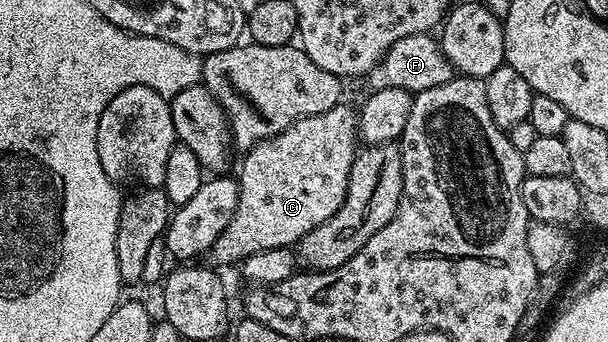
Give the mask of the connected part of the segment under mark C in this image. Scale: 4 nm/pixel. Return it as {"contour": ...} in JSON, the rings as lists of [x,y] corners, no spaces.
{"contour":[[[347,103],[335,104],[322,114],[314,114],[294,122],[277,136],[258,142],[243,153],[238,175],[238,206],[226,226],[218,236],[214,246],[208,251],[208,258],[217,267],[228,263],[240,264],[248,256],[275,248],[289,248],[299,245],[300,239],[310,230],[322,226],[342,206],[348,193],[352,163],[358,155],[358,112],[355,107],[347,108]]]}

